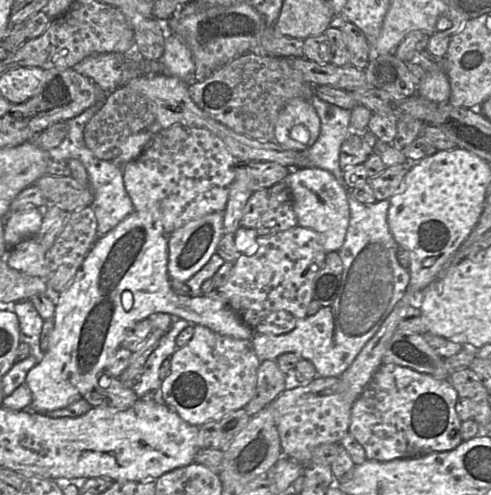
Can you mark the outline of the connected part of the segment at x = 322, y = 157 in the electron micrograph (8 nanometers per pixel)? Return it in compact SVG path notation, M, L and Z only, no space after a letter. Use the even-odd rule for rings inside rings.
M313 96L310 103L321 122L319 137L308 149L300 151L299 167L327 170L344 185L344 172L339 163L340 148L351 133L351 112Z

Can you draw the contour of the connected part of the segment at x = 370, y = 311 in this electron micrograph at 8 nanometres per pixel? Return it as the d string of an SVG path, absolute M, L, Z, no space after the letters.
M347 189L347 197L350 220L344 244L338 251L343 264L343 273L336 299L330 306L321 307L316 314L300 319L295 328L288 333L254 335L251 341L260 362L276 360L284 353L293 352L301 359L312 362L319 377L339 377L352 364L361 349L375 335L395 305L403 298L410 276L408 270L402 267L397 259L399 247L387 221L389 200L363 204L353 197L349 189Z

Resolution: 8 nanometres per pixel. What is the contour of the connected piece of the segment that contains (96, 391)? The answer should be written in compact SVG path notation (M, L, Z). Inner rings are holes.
M105 372L97 377L96 386L84 394L84 399L92 407L127 409L139 400L131 388L125 387L118 378Z

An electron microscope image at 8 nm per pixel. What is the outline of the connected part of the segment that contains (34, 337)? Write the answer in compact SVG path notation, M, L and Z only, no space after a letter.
M29 300L14 303L13 312L19 320L20 341L29 345L30 355L37 363L40 362L44 355L40 348L40 334L44 320Z

